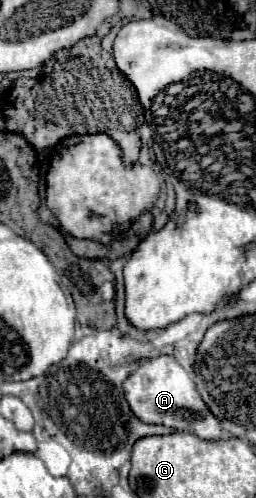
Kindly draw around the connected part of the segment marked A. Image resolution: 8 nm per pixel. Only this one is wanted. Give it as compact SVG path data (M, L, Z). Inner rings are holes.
M159 356L141 362L137 372L125 380L123 388L125 398L139 420L147 424L163 424L175 430L185 430L203 440L223 438L221 420L213 416L213 412L209 410L209 406L205 406L205 402L201 402L193 378L183 370L183 366L177 364L173 356Z

